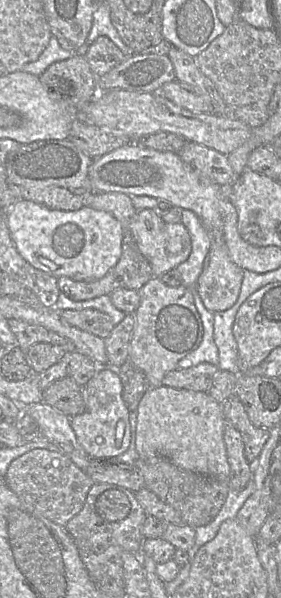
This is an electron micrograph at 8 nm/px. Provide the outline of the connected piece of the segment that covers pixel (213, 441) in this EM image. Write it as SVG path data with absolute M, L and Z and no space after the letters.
M167 386L150 388L138 405L136 421L136 450L140 459L163 456L181 469L229 483L224 441L226 418L221 404L208 392Z

